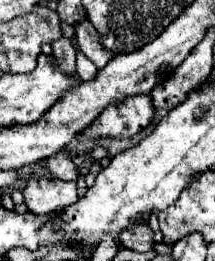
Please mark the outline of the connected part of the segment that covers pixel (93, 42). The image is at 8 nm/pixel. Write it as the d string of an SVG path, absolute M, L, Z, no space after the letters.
M82 20L82 22L74 24L74 32L76 32L76 40L78 40L80 50L82 50L98 68L104 68L104 66L112 60L112 54L108 54L108 52L102 48L100 38L98 38L98 32L96 32L96 28L94 28L88 20Z

